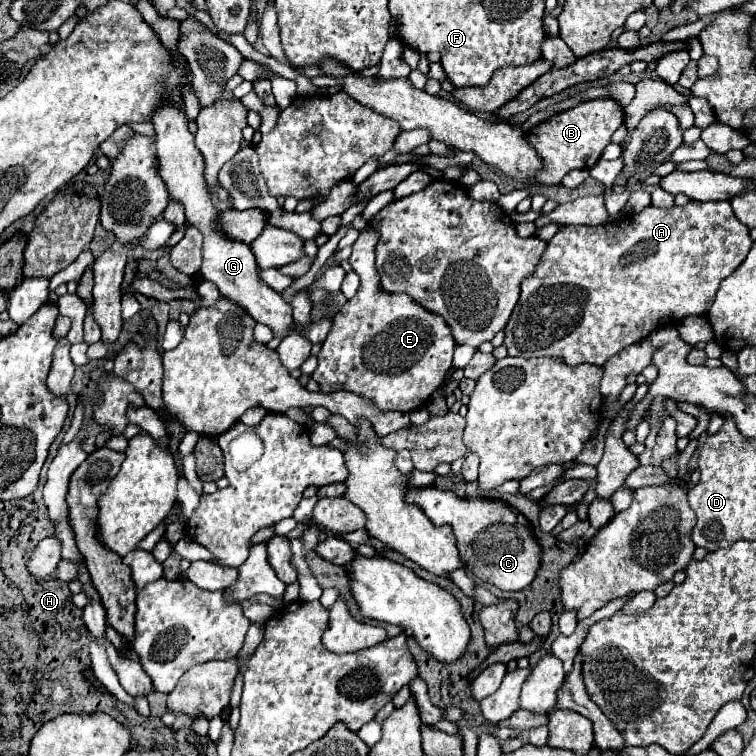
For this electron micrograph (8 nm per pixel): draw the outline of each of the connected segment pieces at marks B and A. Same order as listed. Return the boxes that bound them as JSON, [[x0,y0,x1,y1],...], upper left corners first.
[[527,99,623,185],[503,201,751,365]]

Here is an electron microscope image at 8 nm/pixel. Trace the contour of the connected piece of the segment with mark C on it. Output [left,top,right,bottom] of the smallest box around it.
[409,487,541,591]

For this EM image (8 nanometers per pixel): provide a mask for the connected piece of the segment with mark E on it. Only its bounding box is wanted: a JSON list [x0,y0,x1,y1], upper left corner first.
[311,227,457,413]

